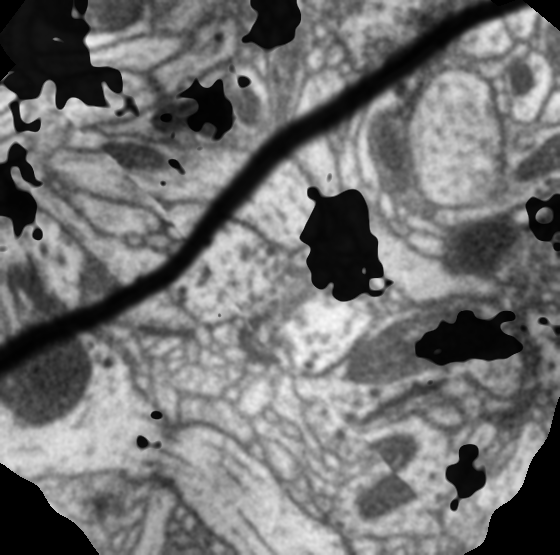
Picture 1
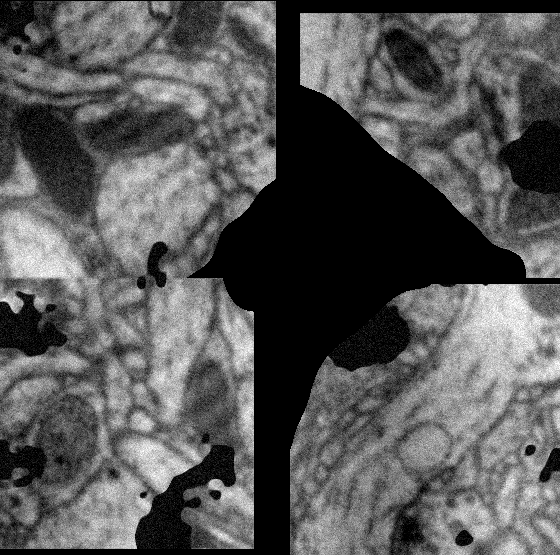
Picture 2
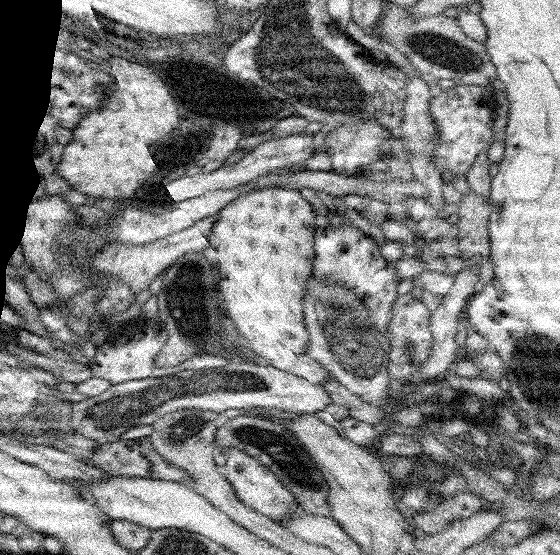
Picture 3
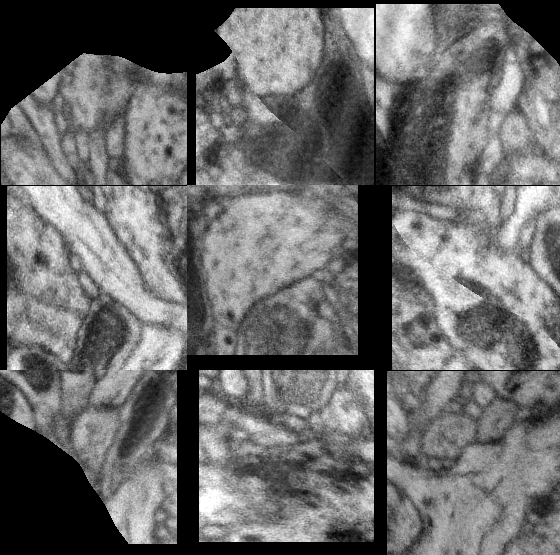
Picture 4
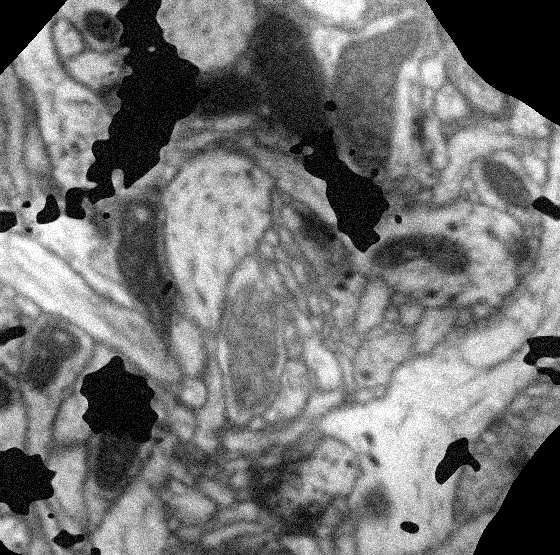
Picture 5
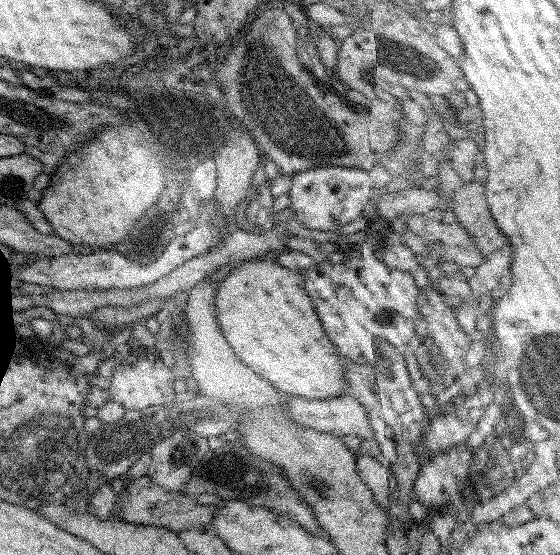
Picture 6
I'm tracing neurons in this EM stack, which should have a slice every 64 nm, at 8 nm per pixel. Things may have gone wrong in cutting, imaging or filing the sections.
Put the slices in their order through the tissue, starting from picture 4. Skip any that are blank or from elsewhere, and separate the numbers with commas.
4, 5, 2, 3, 6, 1

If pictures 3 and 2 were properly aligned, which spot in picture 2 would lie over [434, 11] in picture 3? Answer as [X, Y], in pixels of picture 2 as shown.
[405, 105]

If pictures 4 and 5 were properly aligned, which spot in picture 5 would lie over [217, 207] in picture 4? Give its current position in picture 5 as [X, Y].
[170, 168]

